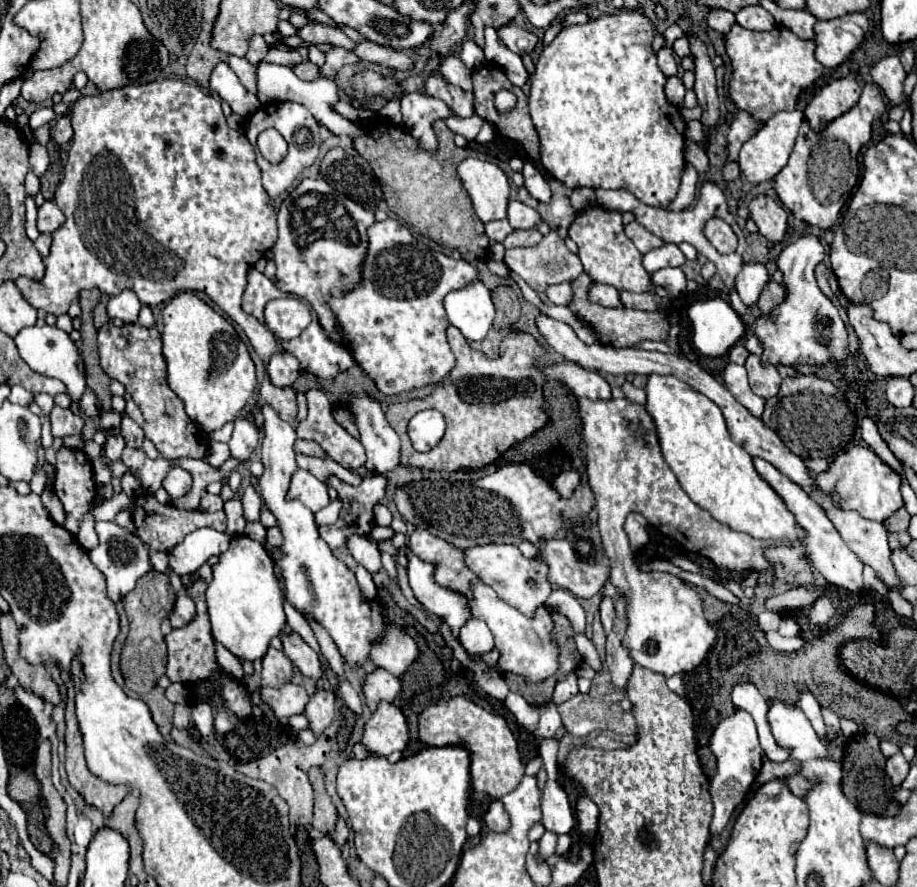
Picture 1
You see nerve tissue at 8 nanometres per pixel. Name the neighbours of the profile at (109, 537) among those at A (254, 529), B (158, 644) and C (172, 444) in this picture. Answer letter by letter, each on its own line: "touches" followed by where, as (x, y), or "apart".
A: apart
B: touches (135, 584)
C: apart

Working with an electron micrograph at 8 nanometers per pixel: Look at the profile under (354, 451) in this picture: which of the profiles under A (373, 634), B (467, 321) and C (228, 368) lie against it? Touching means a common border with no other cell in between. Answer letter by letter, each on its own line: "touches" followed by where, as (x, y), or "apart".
A: touches (295, 431)
B: apart
C: apart

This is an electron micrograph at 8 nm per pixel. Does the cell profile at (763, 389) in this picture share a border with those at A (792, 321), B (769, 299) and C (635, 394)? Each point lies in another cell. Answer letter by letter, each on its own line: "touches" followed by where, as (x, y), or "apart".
A: touches (765, 362)
B: apart
C: apart

